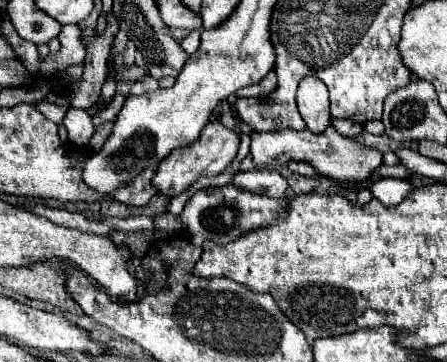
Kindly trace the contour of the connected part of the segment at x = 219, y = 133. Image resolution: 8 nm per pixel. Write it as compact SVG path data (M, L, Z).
M212 119L212 121L202 129L200 139L198 139L192 147L172 151L172 153L158 165L158 171L156 171L156 175L152 177L154 189L156 189L160 195L172 199L172 197L178 197L178 195L186 193L186 191L192 187L192 183L196 183L198 179L220 175L220 173L232 163L232 159L236 157L236 153L238 153L238 143L240 143L240 139L238 139L238 135L236 135L234 131L226 129L220 121Z

